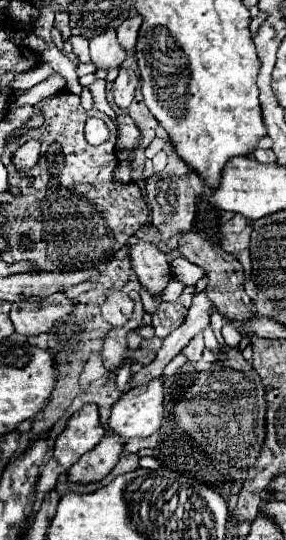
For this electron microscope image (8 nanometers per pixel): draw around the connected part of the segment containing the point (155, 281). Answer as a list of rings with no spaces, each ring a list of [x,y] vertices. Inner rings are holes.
[[[134,239],[128,245],[128,253],[132,269],[138,275],[140,283],[148,289],[148,293],[162,293],[166,283],[172,279],[166,255],[154,243],[144,239]]]

